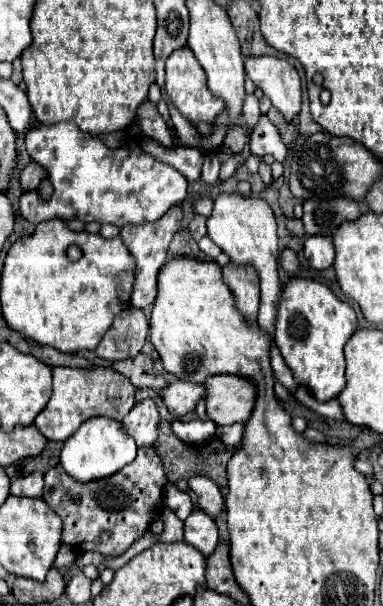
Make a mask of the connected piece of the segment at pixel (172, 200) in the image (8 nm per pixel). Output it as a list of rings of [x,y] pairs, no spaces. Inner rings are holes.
[[[58,122],[32,128],[26,144],[32,160],[48,168],[50,184],[54,186],[48,202],[42,202],[36,190],[20,198],[20,214],[32,224],[52,218],[78,218],[80,222],[114,224],[120,228],[126,224],[146,224],[160,220],[174,204],[186,198],[188,180],[170,164],[146,154],[138,140],[110,150],[100,138],[78,132],[70,122]]]

